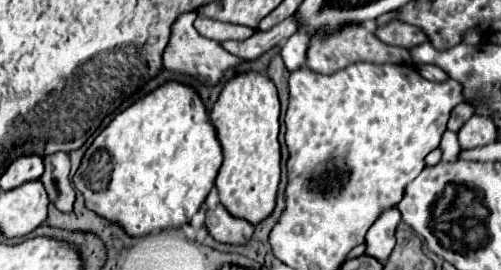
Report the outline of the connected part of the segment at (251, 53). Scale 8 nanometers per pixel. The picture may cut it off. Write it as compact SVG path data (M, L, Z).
M288 17L286 21L278 23L276 27L272 27L270 31L256 31L250 39L246 41L222 41L220 45L236 55L236 57L242 57L242 59L256 59L260 55L264 55L266 51L270 51L272 47L276 47L280 41L288 39L290 35L296 33L296 21L294 17Z

